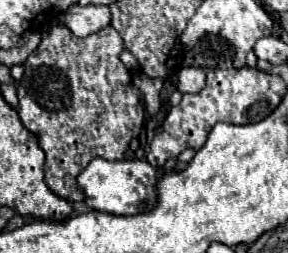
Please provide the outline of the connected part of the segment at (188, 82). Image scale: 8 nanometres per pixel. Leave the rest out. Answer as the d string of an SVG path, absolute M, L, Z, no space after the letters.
M185 67L179 71L179 81L177 81L177 89L185 95L185 93L199 93L205 85L205 71L197 69L197 67Z

